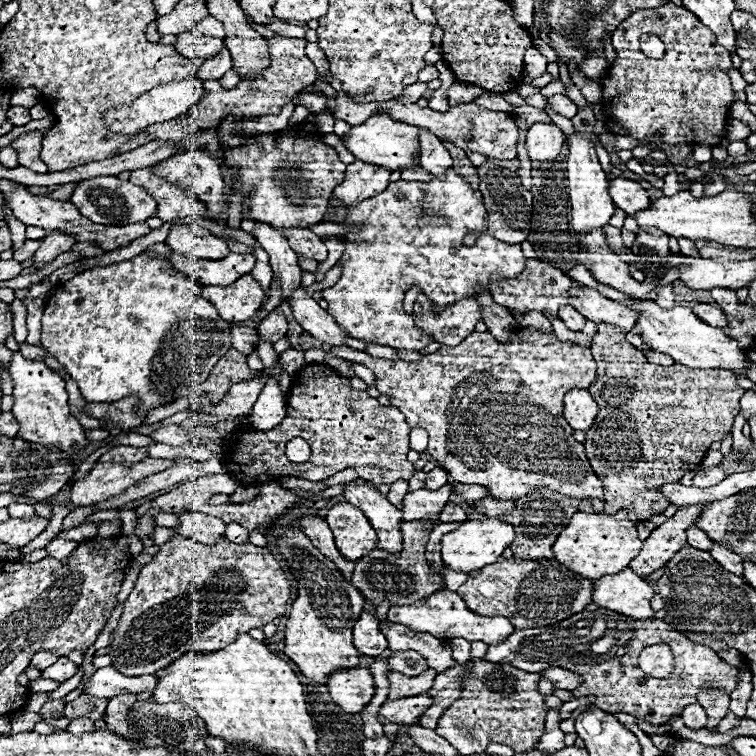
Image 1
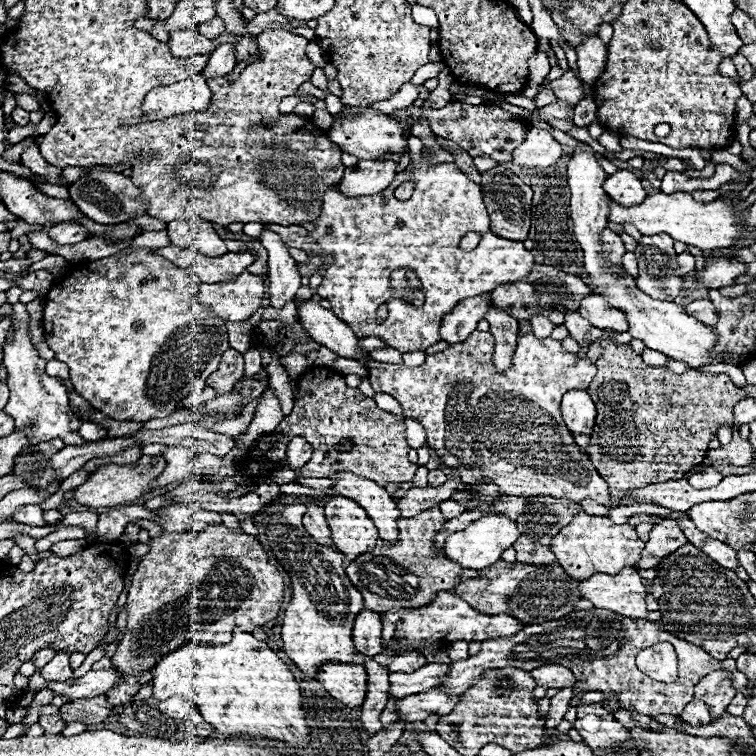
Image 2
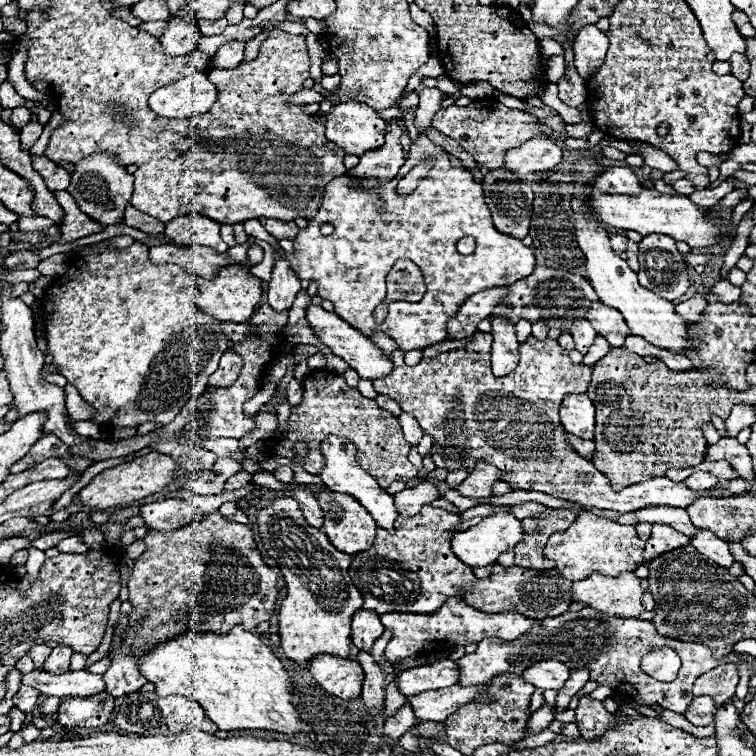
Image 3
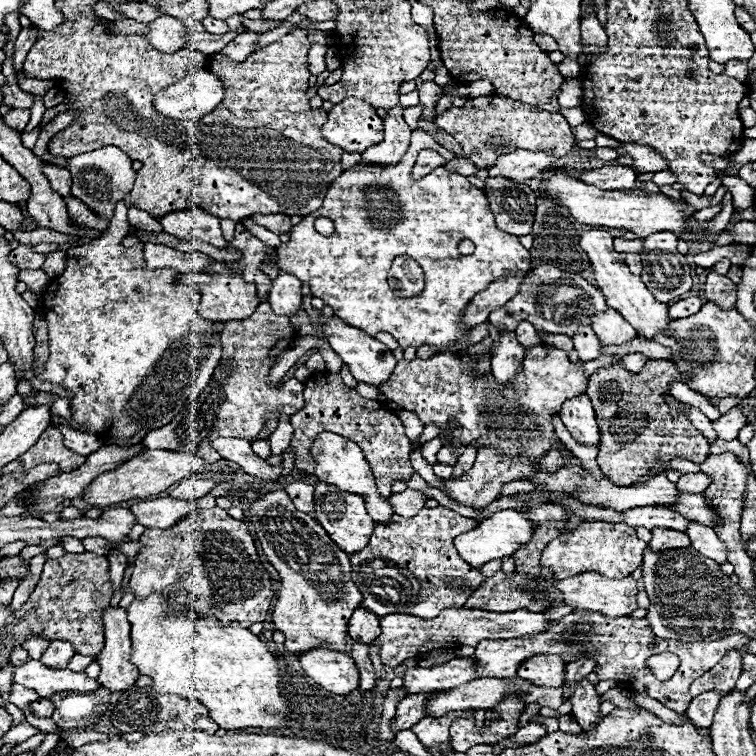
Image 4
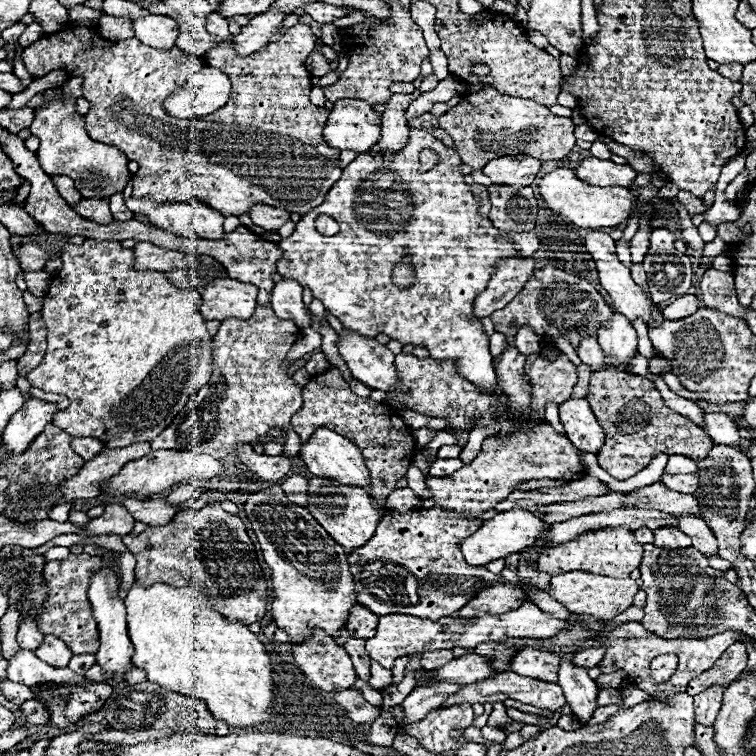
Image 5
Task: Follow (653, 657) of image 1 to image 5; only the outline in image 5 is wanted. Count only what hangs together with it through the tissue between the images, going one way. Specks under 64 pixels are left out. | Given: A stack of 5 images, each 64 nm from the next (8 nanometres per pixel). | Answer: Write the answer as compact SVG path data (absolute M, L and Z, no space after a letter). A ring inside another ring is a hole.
M664 654L664 656L658 656L656 660L652 660L650 664L650 676L652 680L656 682L668 682L670 676L676 672L678 668L678 656L676 654Z

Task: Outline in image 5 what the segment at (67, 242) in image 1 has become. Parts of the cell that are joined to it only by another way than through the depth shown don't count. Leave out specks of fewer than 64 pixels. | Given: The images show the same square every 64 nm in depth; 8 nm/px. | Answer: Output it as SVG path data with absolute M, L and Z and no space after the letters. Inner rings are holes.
M104 198L82 200L82 202L76 204L74 210L84 214L84 218L92 218L92 222L112 222L108 200L104 200Z

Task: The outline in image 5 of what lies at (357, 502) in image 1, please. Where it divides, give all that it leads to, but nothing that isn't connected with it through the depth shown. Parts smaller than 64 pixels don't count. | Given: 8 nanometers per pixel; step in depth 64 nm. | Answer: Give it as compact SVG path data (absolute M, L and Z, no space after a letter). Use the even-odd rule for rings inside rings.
M316 428L312 432L310 440L306 440L300 446L300 458L304 460L306 468L316 476L330 476L330 478L336 478L340 482L362 486L366 492L370 492L368 490L368 470L366 470L366 464L364 464L360 450L356 448L354 442L350 442L348 438L340 436L338 432L334 432L330 428Z

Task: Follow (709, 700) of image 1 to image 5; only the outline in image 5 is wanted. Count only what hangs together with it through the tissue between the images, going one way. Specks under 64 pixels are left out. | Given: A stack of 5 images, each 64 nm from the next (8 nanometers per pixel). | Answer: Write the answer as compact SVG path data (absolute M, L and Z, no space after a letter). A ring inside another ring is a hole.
M734 642L722 656L720 660L706 670L704 674L696 676L694 680L690 680L690 684L686 686L686 692L696 696L700 692L704 692L708 686L712 684L720 684L720 686L728 686L728 682L736 680L748 662L748 652L746 652L746 642Z

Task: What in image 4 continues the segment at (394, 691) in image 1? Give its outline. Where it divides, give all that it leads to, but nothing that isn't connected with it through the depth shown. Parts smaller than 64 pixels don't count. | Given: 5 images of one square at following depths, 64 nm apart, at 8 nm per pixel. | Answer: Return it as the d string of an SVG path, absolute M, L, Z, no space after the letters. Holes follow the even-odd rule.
M454 658L450 662L432 668L420 668L420 666L410 668L404 674L404 686L408 694L434 692L468 684L474 678L480 678L474 658Z

